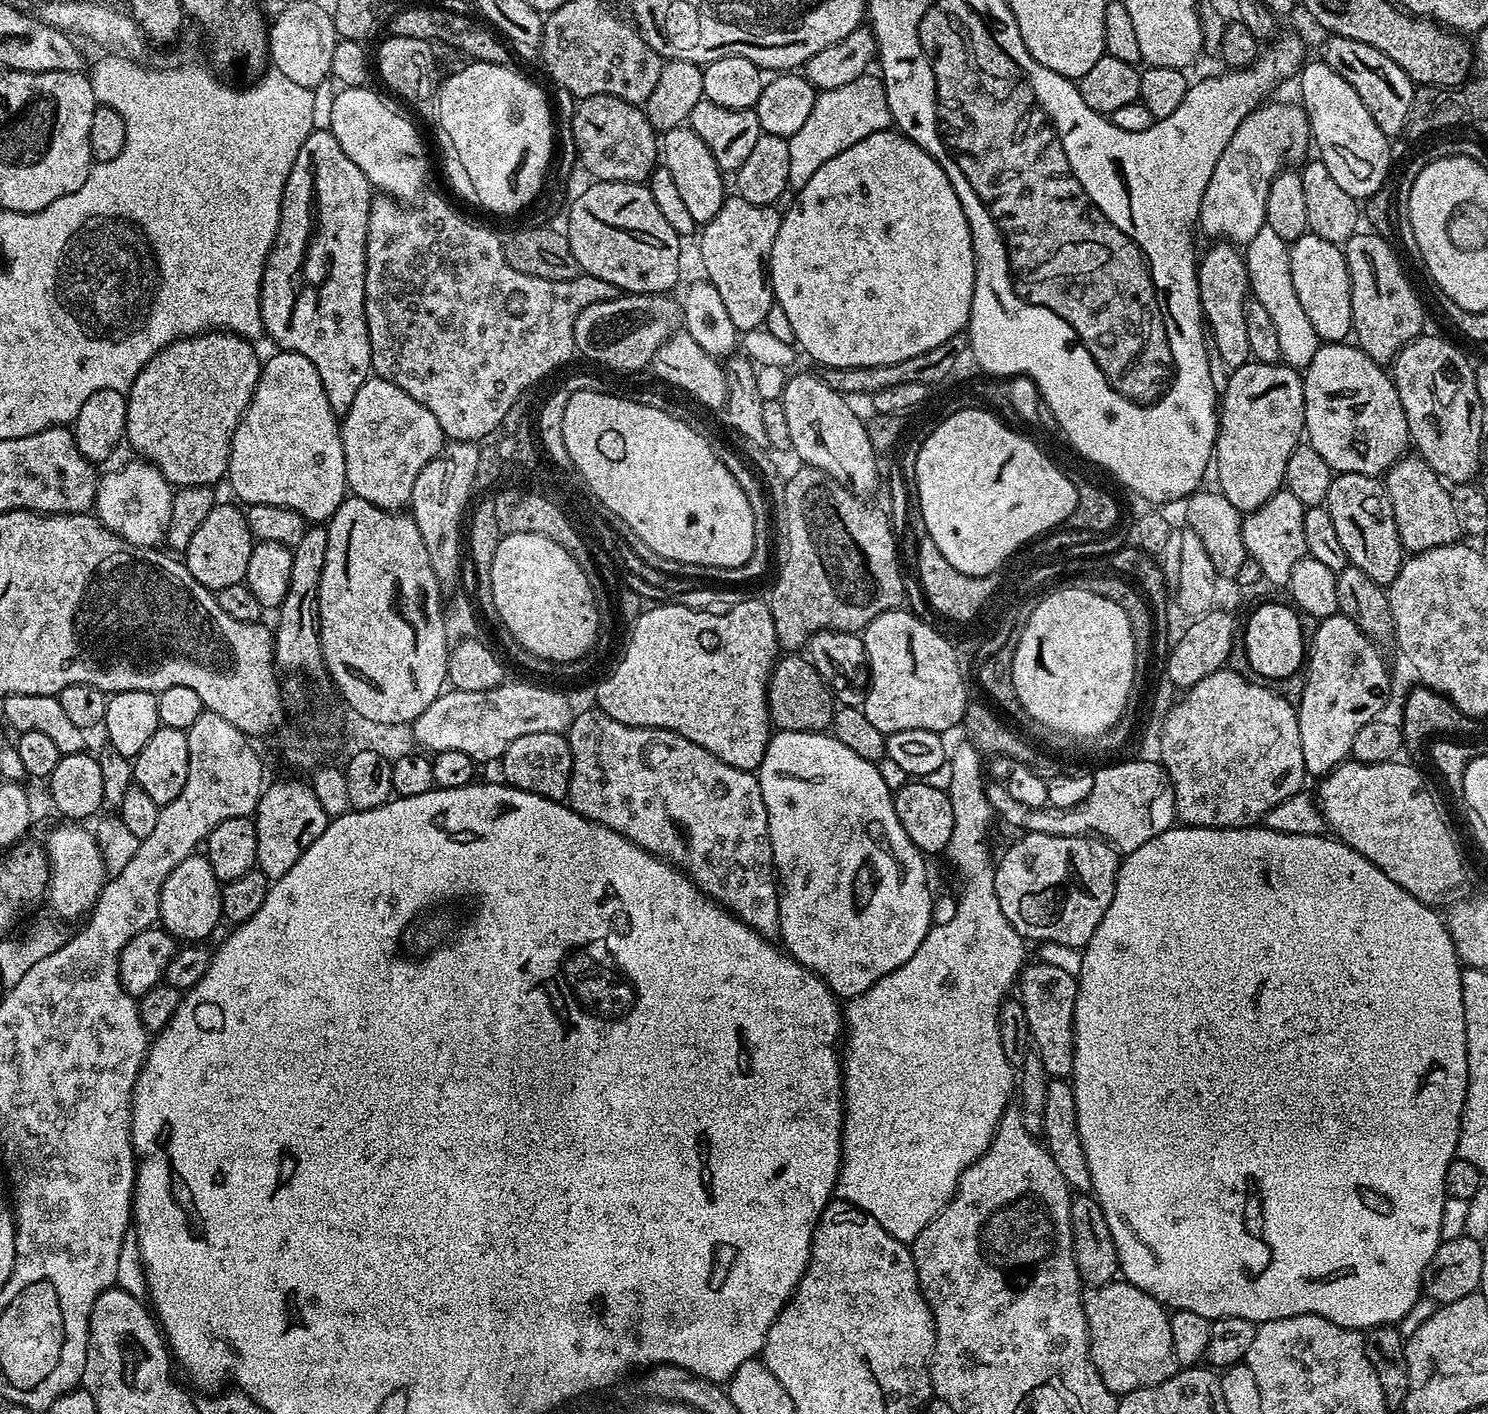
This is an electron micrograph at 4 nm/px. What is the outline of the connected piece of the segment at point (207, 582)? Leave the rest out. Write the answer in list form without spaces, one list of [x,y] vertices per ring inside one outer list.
[[[217,503],[210,514],[206,514],[202,526],[198,526],[194,538],[190,538],[190,546],[182,553],[184,565],[188,567],[190,574],[213,594],[222,590],[222,586],[245,583],[246,566],[250,566],[254,543],[252,531],[248,528],[244,512],[236,509],[235,503],[232,504]]]

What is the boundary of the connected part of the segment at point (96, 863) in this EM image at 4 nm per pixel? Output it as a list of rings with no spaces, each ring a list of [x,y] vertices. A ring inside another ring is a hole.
[[[60,822],[57,828],[48,832],[48,837],[42,840],[42,847],[48,854],[48,891],[46,893],[47,903],[52,903],[52,908],[64,920],[79,921],[96,903],[100,892],[106,883],[106,871],[102,854],[99,852],[99,844],[91,831],[84,829],[85,825],[80,822]]]

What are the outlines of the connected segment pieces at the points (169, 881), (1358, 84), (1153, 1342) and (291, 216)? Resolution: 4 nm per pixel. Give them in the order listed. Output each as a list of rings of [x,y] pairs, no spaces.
[[[207,855],[187,856],[166,878],[160,895],[159,923],[180,942],[204,942],[208,935],[222,924],[220,889],[222,881],[210,870]]]
[[[1329,35],[1328,41],[1324,44],[1322,59],[1350,86],[1354,86],[1354,91],[1358,93],[1358,98],[1362,98],[1362,103],[1366,105],[1366,110],[1370,110],[1370,118],[1378,122],[1378,130],[1390,138],[1403,133],[1408,127],[1408,115],[1410,114],[1410,102],[1414,85],[1411,78],[1382,50],[1374,50],[1374,46],[1366,46],[1366,42],[1358,42],[1354,38],[1342,38],[1341,36]]]
[[[1117,1278],[1100,1288],[1092,1288],[1084,1297],[1084,1313],[1088,1323],[1088,1347],[1092,1350],[1092,1361],[1110,1391],[1123,1394],[1133,1392],[1158,1382],[1166,1382],[1178,1371],[1176,1351],[1170,1338],[1170,1312],[1150,1294],[1138,1290],[1123,1278]]]
[[[313,130],[306,138],[302,150],[298,150],[298,158],[290,170],[290,178],[284,187],[284,194],[284,212],[280,215],[280,233],[276,235],[274,258],[269,258],[266,262],[260,287],[260,309],[262,310],[264,331],[267,339],[270,338],[277,344],[275,346],[277,349],[297,352],[310,358],[310,362],[314,362],[314,370],[318,370],[318,378],[322,378],[322,390],[326,390],[326,398],[330,401],[330,406],[336,413],[343,414],[348,411],[350,402],[354,402],[358,390],[362,390],[362,386],[369,376],[373,375],[370,338],[364,317],[364,275],[366,274],[366,230],[370,222],[370,206],[374,199],[374,189],[366,178],[366,174],[362,174],[362,170],[358,170],[358,166],[354,166],[354,162],[350,162],[346,150],[342,150],[342,146],[338,146],[338,138],[334,138],[334,134],[330,130]]]

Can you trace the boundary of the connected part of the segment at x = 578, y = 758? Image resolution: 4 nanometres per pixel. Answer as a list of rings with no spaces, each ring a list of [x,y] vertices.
[[[599,710],[592,712],[577,711],[572,718],[572,725],[566,733],[570,754],[572,755],[572,773],[570,774],[570,786],[568,787],[567,803],[578,814],[582,814],[587,820],[598,822],[626,838],[630,838],[642,850],[659,856],[669,864],[680,869],[681,872],[695,882],[707,896],[712,897],[717,904],[724,905],[732,915],[737,916],[744,924],[748,924],[769,938],[779,937],[780,934],[780,893],[778,891],[778,877],[775,868],[772,867],[772,851],[770,850],[770,834],[768,833],[768,815],[766,814],[766,802],[762,802],[762,786],[756,772],[743,772],[726,762],[719,760],[714,754],[702,750],[694,742],[674,734],[670,730],[661,728],[635,728],[626,726],[606,713]]]

